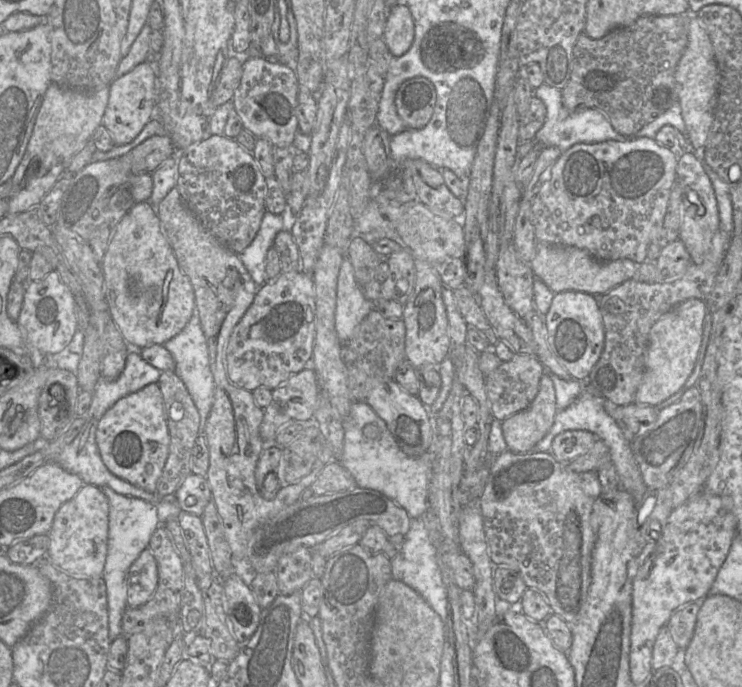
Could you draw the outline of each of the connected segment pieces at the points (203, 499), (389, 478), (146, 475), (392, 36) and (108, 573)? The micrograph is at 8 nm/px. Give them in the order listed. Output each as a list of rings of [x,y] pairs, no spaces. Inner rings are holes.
[[[190,473],[178,487],[174,497],[182,511],[202,517],[206,505],[212,499],[206,476]]]
[[[366,401],[353,402],[349,415],[343,420],[344,446],[339,462],[352,474],[357,486],[366,489],[376,490],[399,506],[404,508],[411,519],[420,518],[427,510],[427,496],[431,474],[431,454],[426,451],[417,457],[406,455],[396,443],[392,433],[389,431],[386,422],[374,411]],[[367,424],[375,424],[379,428],[377,439],[368,439],[363,434],[363,428]]]
[[[150,383],[116,401],[98,423],[96,443],[104,464],[114,475],[146,491],[157,492],[170,445],[163,395],[158,383]]]
[[[399,2],[389,8],[383,39],[393,57],[404,55],[415,38],[415,22],[409,7]]]
[[[100,487],[109,501],[108,546],[102,578],[106,584],[109,639],[121,636],[121,621],[126,610],[127,585],[130,566],[140,553],[149,547],[152,534],[160,525],[157,505],[133,496],[117,493],[110,487]]]

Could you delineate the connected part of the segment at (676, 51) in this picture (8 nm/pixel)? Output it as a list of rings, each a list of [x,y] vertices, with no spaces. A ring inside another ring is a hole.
[[[691,13],[642,16],[632,24],[618,27],[600,39],[593,39],[583,32],[573,48],[571,78],[561,90],[563,106],[570,112],[598,109],[619,134],[631,136],[637,133],[678,102],[675,72],[688,44],[690,19]]]

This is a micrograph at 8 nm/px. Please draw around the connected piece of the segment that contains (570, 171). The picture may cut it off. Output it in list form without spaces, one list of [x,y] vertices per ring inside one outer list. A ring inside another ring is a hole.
[[[647,137],[636,138],[625,142],[609,140],[594,144],[578,143],[573,145],[565,152],[562,152],[553,164],[547,180],[532,200],[532,224],[537,242],[584,249],[594,258],[601,261],[613,261],[623,258],[630,259],[637,264],[646,261],[649,244],[652,241],[663,241],[663,221],[671,190],[676,180],[677,159],[676,155],[669,148],[657,143],[655,139]]]

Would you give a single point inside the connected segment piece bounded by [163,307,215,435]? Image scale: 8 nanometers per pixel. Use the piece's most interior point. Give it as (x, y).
(189, 349)

